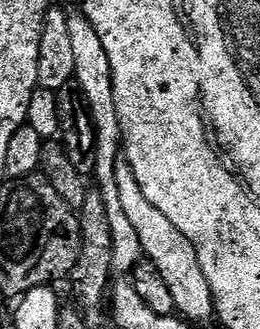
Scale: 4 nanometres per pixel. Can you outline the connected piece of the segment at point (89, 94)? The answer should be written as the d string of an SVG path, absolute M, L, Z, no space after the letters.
M81 17L69 20L71 29L71 46L75 52L75 73L73 78L78 89L83 93L85 103L89 107L89 118L93 121L93 130L97 133L97 170L95 172L96 186L103 197L103 205L107 209L107 221L111 225L111 241L113 242L113 269L114 272L132 272L138 263L142 262L139 233L135 233L127 213L123 213L123 204L119 201L119 185L115 183L115 169L119 156L123 151L121 141L121 126L115 109L115 89L111 77L111 61L107 61L107 51L103 43L93 32L93 28Z

